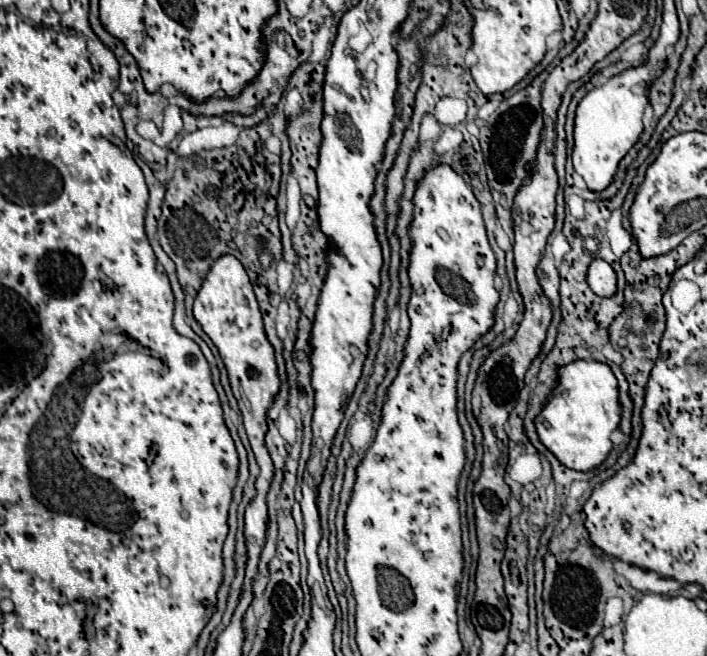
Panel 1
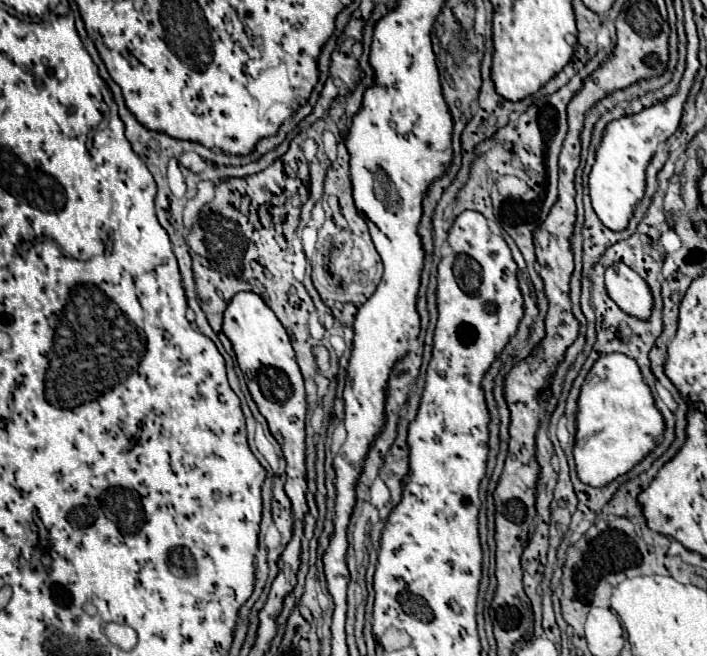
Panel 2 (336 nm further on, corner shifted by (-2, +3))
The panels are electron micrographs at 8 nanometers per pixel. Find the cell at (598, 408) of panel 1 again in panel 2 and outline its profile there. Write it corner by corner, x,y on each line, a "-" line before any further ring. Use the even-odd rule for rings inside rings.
621,353
601,355
589,371
577,399
575,465
577,475
591,487
603,487
617,475
633,469
653,447
653,439
665,429
661,413
653,407
653,397
645,385
637,363

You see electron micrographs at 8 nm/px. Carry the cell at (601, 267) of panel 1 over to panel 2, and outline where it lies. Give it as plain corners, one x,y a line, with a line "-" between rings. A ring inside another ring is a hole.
615,263
605,271
605,287
609,297
629,315
647,319
651,315
651,291
647,283
627,265

